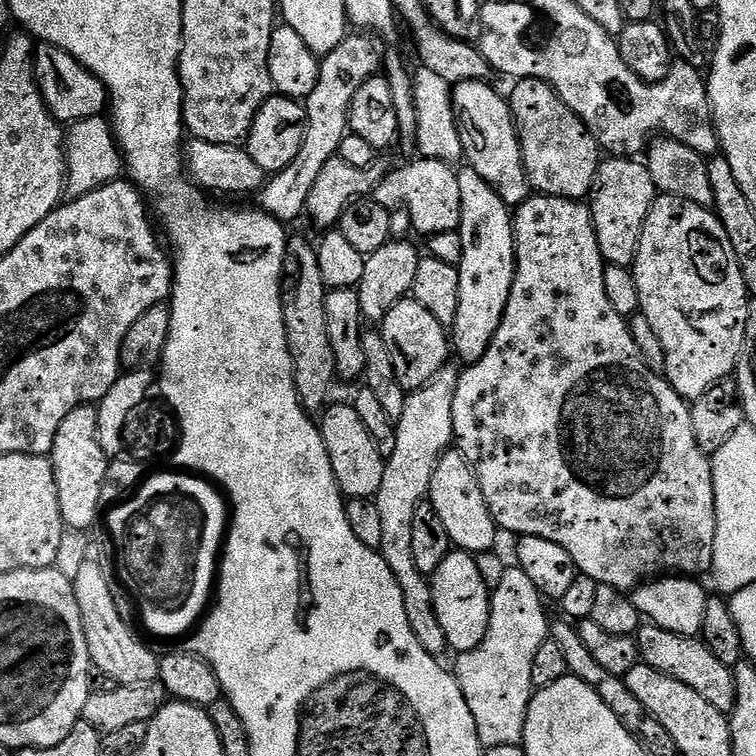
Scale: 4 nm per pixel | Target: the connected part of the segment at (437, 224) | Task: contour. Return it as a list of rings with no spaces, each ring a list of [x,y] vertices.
[[[415,159],[393,172],[385,171],[378,186],[373,190],[371,199],[376,200],[378,206],[389,210],[407,205],[412,227],[417,233],[421,232],[421,237],[457,231],[462,218],[462,193],[458,190],[457,169],[446,161]]]

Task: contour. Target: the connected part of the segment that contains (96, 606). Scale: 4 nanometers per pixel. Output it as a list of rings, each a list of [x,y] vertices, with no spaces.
[[[96,558],[82,562],[78,578],[72,580],[74,598],[78,598],[78,610],[82,614],[82,630],[86,634],[86,646],[95,671],[109,676],[109,681],[121,684],[155,684],[160,679],[160,656],[152,653],[138,637],[132,633],[130,625],[124,621],[112,584]]]

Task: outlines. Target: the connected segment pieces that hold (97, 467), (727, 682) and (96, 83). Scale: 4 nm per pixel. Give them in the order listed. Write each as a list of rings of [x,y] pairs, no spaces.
[[[83,404],[66,414],[62,426],[58,426],[58,434],[54,434],[50,459],[65,529],[87,533],[102,511],[102,482],[106,482],[106,470],[110,466],[110,457],[102,450],[102,442],[98,442],[98,414],[93,405]]]
[[[647,622],[639,625],[635,637],[643,663],[682,682],[682,686],[690,686],[696,693],[702,694],[702,698],[706,698],[706,702],[710,702],[710,706],[714,706],[718,711],[731,713],[736,701],[732,669],[722,666],[722,662],[718,662],[718,658],[710,654],[703,639],[674,634],[670,630],[662,630],[657,624]]]
[[[43,42],[35,45],[36,60],[32,65],[36,71],[36,81],[40,87],[46,106],[52,111],[52,117],[61,125],[71,126],[78,120],[104,116],[109,107],[106,86],[89,68],[82,67],[66,50]]]

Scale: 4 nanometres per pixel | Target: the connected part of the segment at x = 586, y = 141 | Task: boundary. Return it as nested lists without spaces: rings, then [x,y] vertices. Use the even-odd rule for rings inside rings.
[[[517,80],[511,85],[512,121],[520,139],[522,162],[529,189],[554,198],[583,201],[591,197],[594,178],[602,159],[599,142],[588,133],[588,127],[562,102],[562,98],[541,80]]]

